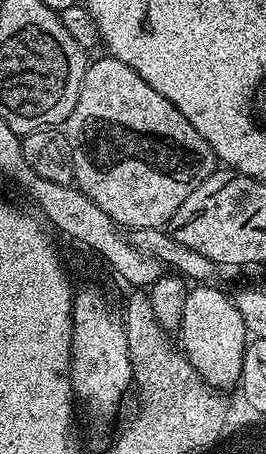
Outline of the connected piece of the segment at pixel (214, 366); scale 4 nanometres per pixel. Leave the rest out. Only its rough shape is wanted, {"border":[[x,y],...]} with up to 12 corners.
{"border":[[187,293],[186,359],[209,386],[242,380],[248,335],[233,297]]}

